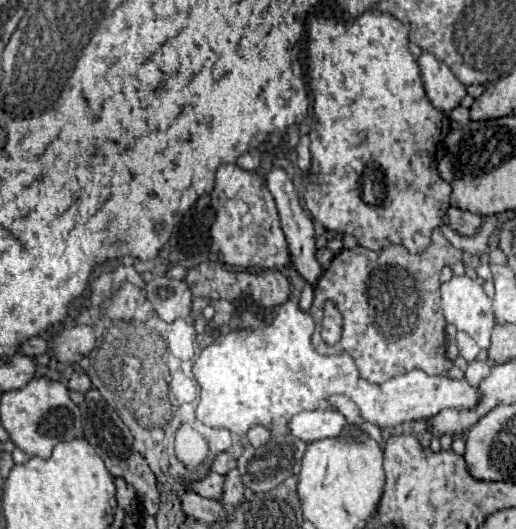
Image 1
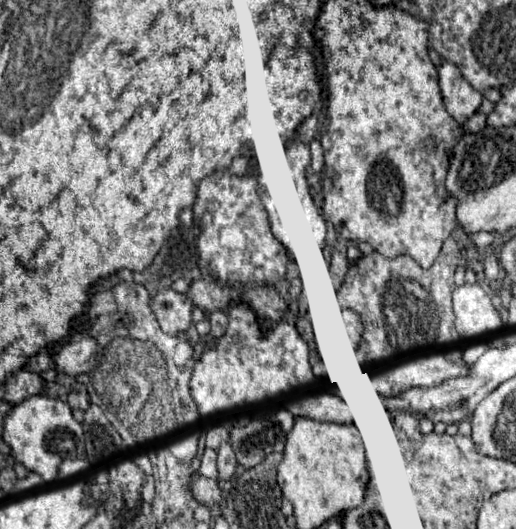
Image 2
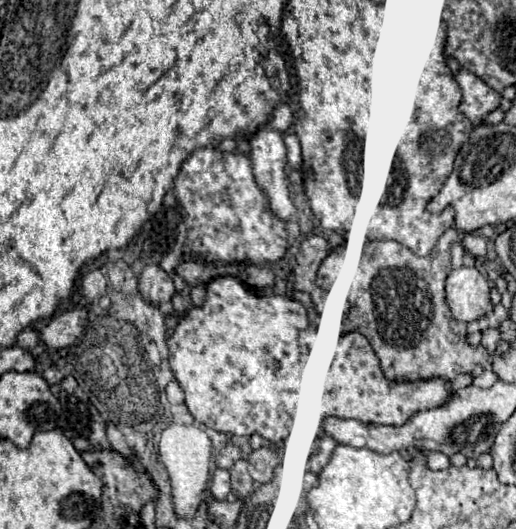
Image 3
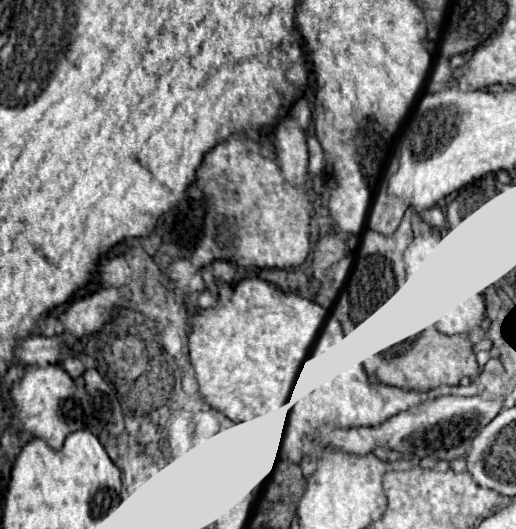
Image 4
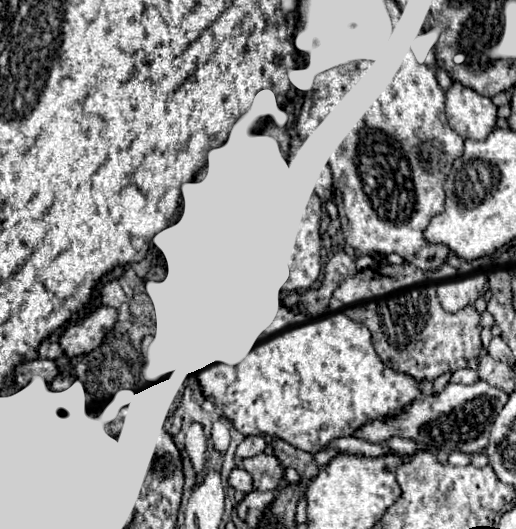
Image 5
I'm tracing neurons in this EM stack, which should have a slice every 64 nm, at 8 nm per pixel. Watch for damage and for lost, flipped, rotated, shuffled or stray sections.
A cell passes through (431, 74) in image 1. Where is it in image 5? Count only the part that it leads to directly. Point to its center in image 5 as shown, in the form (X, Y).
(471, 115)

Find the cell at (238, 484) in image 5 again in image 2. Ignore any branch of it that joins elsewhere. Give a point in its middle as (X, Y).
(209, 468)

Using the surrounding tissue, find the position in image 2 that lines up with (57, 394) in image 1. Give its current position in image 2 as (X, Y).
(56, 412)

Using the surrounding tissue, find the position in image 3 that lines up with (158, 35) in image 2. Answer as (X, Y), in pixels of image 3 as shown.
(144, 25)

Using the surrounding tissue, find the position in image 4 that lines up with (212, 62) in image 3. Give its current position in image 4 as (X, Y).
(224, 52)

